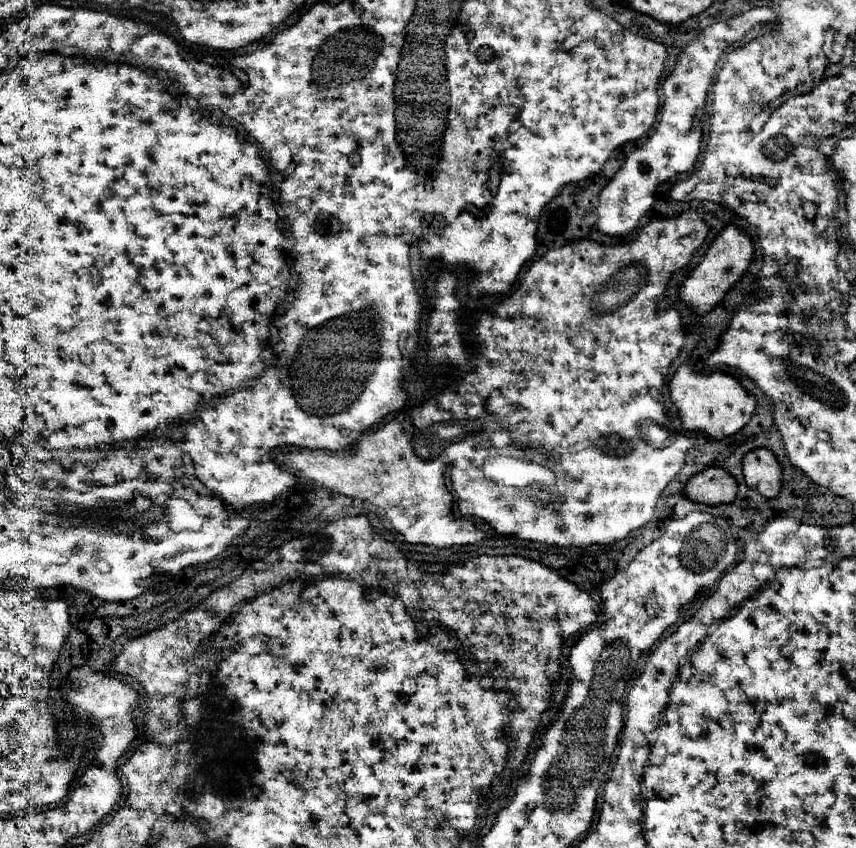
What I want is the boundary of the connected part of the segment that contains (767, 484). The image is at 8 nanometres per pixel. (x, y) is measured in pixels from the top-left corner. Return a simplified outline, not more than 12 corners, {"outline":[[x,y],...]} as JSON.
{"outline":[[769,449],[743,457],[743,477],[763,497],[777,497],[781,467]]}

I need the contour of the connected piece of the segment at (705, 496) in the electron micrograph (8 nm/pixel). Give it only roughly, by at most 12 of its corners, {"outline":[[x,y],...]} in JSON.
{"outline":[[721,467],[695,473],[685,495],[693,503],[735,501],[735,479]]}

